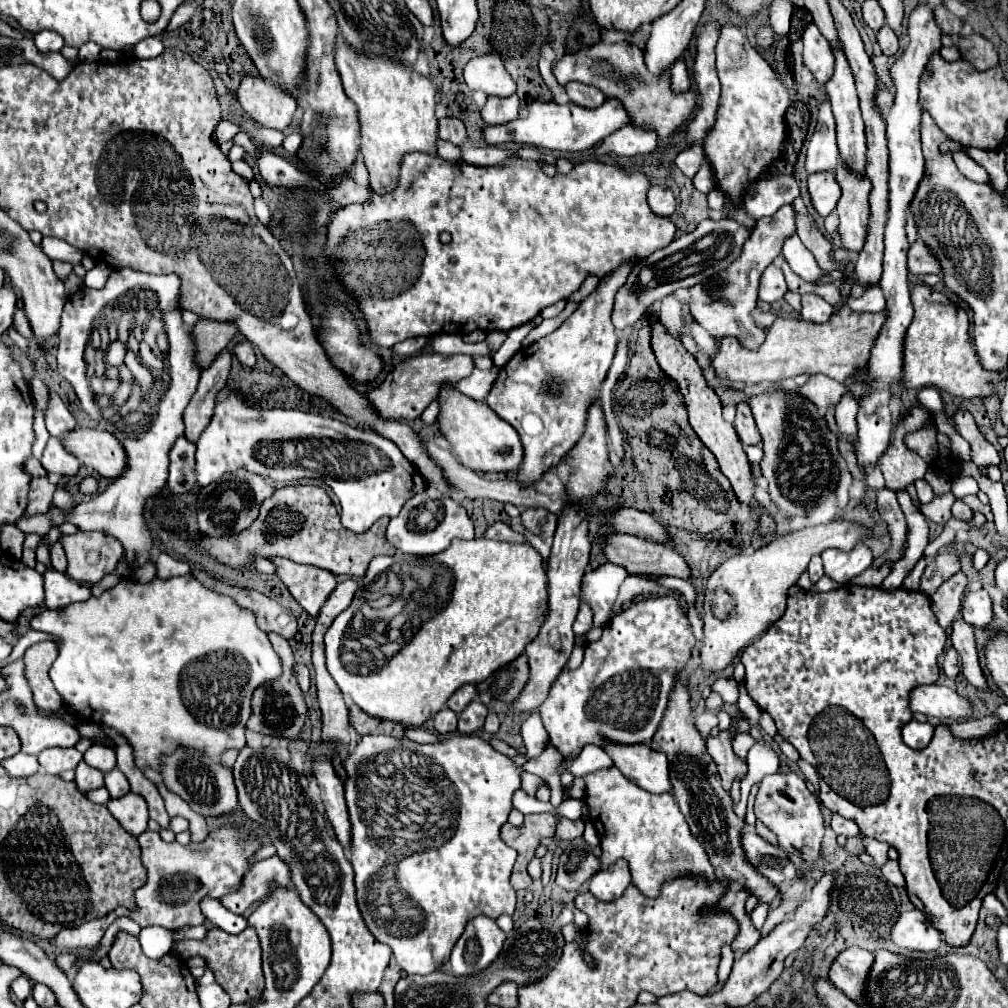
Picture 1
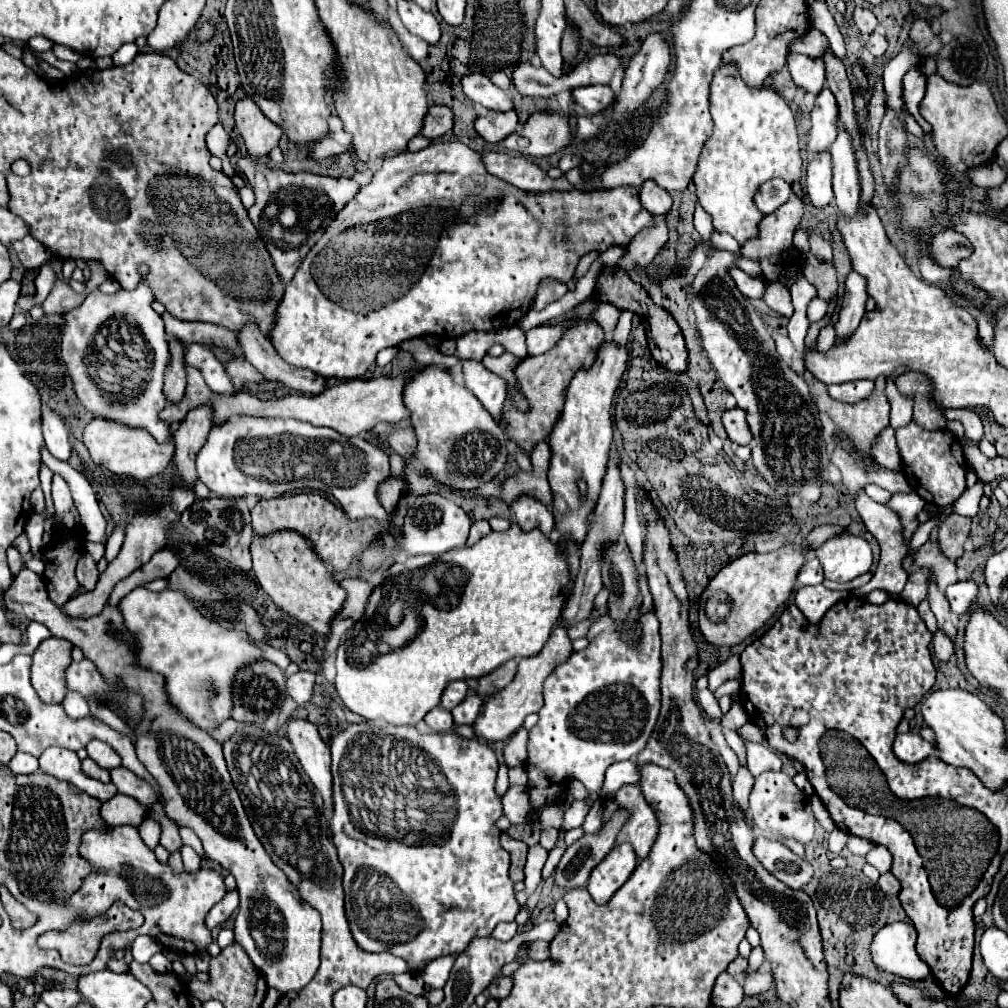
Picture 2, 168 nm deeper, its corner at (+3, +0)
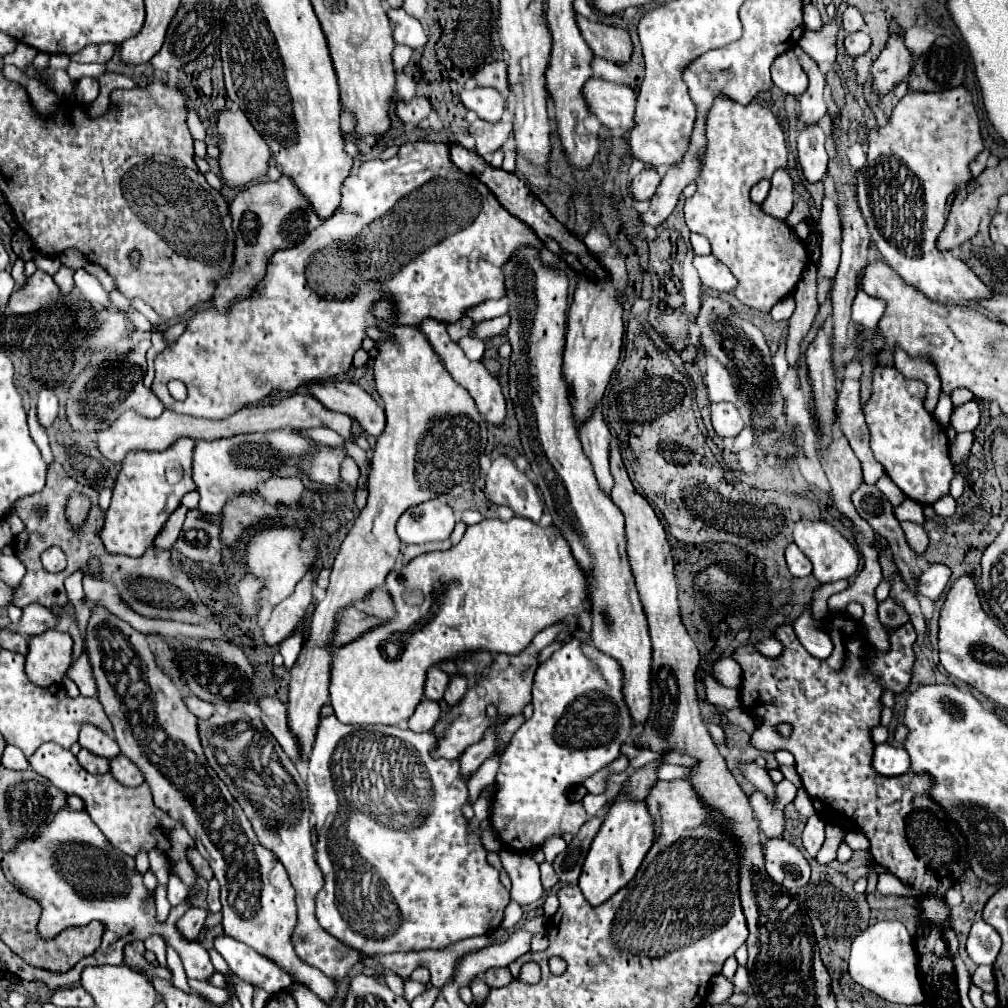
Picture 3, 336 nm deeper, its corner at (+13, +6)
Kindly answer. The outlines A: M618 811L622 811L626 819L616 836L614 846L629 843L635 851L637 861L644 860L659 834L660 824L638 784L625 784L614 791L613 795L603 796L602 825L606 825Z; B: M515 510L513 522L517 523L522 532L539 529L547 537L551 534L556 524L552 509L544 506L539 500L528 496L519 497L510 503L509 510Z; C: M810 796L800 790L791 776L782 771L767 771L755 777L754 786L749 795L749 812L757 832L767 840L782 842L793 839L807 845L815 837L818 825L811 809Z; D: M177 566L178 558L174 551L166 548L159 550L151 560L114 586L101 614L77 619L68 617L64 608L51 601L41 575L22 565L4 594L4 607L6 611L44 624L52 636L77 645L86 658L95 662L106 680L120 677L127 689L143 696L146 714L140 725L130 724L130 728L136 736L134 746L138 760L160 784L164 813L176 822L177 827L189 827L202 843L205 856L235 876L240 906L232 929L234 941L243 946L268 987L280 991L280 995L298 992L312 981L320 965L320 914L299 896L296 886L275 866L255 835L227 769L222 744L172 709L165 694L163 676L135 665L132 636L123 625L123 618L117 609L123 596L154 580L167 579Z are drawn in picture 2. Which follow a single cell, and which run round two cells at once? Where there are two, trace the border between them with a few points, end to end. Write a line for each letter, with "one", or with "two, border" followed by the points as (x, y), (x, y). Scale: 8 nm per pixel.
A: one
B: one
C: one
D: one

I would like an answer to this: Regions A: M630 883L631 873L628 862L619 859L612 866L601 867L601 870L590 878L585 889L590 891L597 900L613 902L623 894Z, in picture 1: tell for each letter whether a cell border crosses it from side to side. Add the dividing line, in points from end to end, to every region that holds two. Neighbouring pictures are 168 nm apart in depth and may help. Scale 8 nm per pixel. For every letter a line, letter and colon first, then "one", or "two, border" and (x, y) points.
A: one

